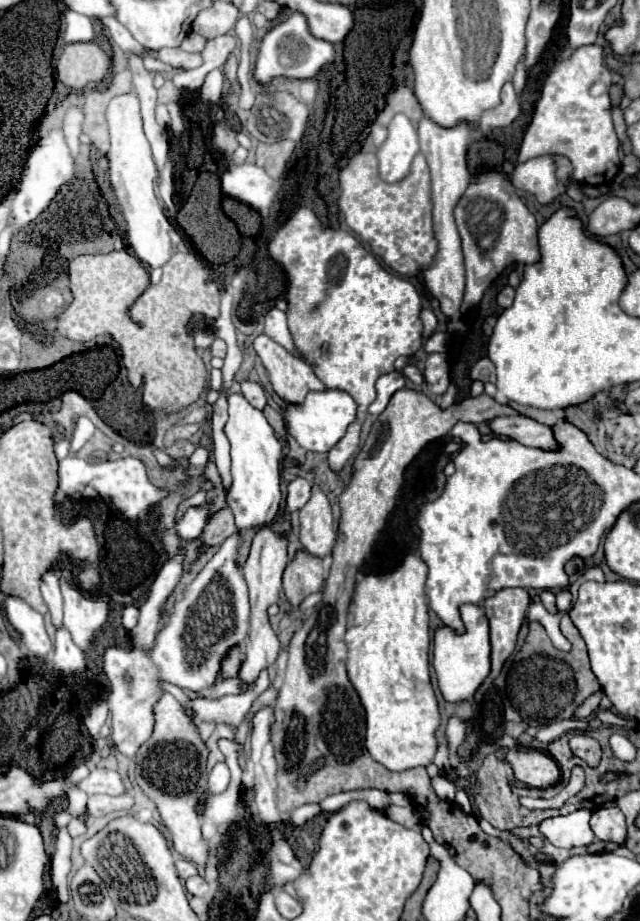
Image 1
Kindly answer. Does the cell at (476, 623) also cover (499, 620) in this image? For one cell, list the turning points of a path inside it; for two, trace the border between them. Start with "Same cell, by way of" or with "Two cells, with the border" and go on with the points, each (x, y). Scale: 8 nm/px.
Two cells, with the border (473, 699), (474, 694), (478, 691), (478, 688), (485, 682), (485, 679), (489, 676), (491, 670), (490, 625), (485, 610), (482, 606)

